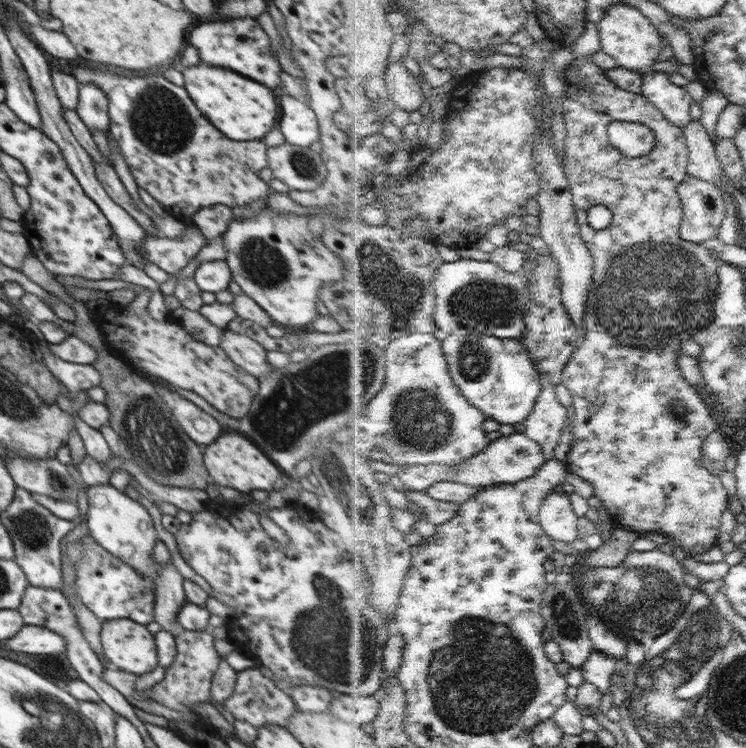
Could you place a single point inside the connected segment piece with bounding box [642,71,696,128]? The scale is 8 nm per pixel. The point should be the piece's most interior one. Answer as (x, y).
(676, 102)

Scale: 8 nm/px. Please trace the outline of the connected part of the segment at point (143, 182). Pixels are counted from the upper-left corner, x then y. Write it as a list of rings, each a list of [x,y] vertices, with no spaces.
[[[78,62],[71,63],[69,72],[78,83],[92,83],[104,91],[108,97],[109,132],[118,143],[137,186],[151,194],[176,220],[192,226],[192,216],[196,212],[215,204],[233,208],[254,200],[267,205],[271,188],[257,175],[259,170],[267,166],[267,146],[263,140],[232,142],[202,116],[184,88],[167,82],[162,76],[126,78],[110,72],[80,68]]]

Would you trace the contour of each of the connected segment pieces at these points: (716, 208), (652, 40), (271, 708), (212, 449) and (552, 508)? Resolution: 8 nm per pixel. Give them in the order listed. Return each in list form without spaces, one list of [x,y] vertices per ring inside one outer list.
[[[689,175],[679,186],[679,191],[685,205],[682,239],[700,243],[718,239],[724,218],[728,216],[720,187],[696,175]]]
[[[624,1],[612,5],[612,9],[606,13],[598,29],[602,48],[618,60],[622,67],[631,71],[646,71],[650,66],[654,66],[665,47],[660,30],[650,22],[650,18],[642,10]]]
[[[256,666],[236,673],[234,691],[222,706],[226,706],[235,720],[242,720],[257,729],[266,724],[285,727],[291,717],[298,711],[291,696],[278,688],[274,679],[268,679],[262,675],[262,672]]]
[[[239,432],[220,436],[214,444],[206,446],[204,464],[210,472],[209,475],[216,480],[216,484],[236,488],[243,494],[254,490],[273,491],[272,484],[274,484],[274,491],[280,492],[288,482],[288,476],[280,472],[276,464],[272,466],[272,462],[254,446],[252,440],[246,440]]]
[[[552,493],[546,497],[546,503],[541,509],[541,521],[546,532],[554,539],[566,544],[576,542],[580,537],[580,516],[574,509],[574,502],[570,494]]]

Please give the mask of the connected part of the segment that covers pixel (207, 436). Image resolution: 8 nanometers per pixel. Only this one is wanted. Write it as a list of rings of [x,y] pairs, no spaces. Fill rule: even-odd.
[[[163,390],[158,392],[165,406],[177,418],[184,432],[198,444],[210,444],[220,436],[222,424],[214,417],[200,409],[190,400],[184,399],[175,391]]]

